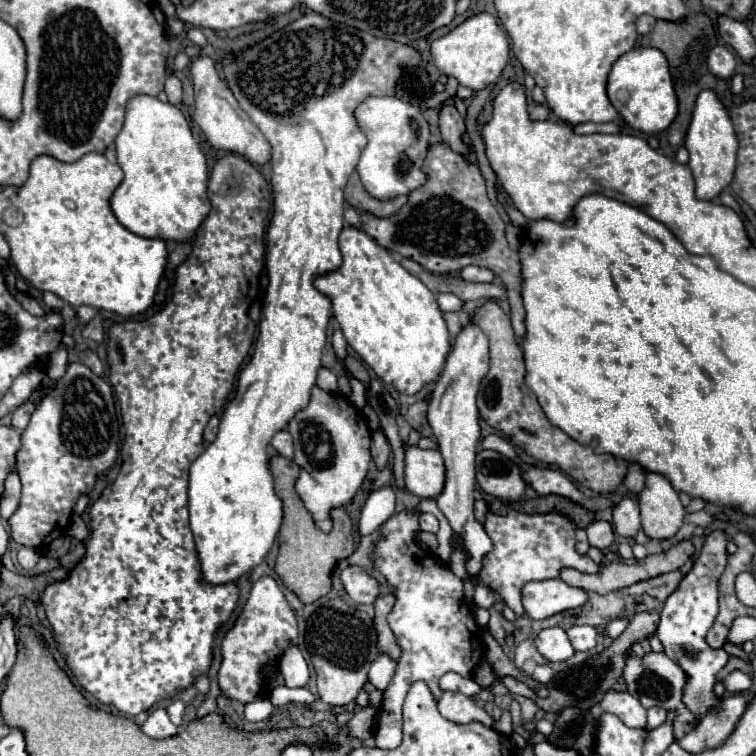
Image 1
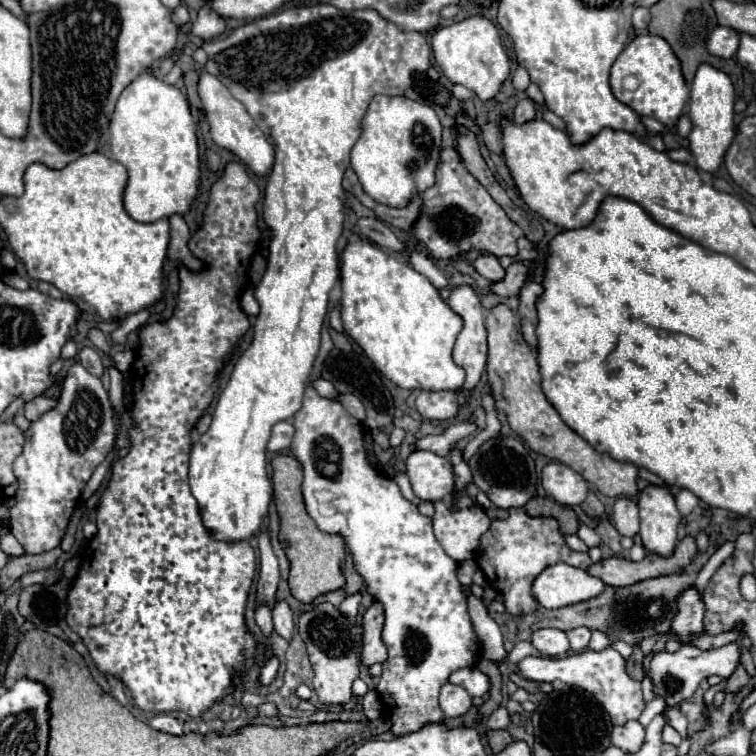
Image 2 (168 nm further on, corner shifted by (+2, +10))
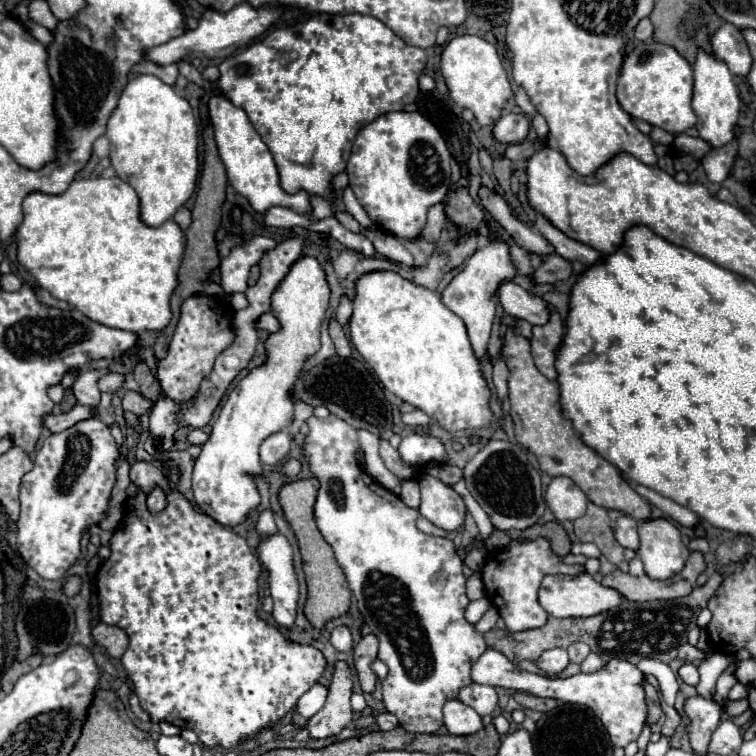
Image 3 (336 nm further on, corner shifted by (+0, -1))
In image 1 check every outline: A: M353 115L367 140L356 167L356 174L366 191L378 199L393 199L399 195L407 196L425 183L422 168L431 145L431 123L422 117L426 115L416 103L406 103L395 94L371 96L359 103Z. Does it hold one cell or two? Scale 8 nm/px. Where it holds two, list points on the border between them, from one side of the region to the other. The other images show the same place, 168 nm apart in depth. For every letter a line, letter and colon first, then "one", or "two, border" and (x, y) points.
A: one

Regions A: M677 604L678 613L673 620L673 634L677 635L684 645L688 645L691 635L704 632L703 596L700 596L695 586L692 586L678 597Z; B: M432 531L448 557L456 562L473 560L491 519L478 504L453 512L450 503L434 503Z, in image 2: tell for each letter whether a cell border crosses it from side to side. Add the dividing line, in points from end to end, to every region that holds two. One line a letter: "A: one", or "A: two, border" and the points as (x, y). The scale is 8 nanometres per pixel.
A: one
B: one

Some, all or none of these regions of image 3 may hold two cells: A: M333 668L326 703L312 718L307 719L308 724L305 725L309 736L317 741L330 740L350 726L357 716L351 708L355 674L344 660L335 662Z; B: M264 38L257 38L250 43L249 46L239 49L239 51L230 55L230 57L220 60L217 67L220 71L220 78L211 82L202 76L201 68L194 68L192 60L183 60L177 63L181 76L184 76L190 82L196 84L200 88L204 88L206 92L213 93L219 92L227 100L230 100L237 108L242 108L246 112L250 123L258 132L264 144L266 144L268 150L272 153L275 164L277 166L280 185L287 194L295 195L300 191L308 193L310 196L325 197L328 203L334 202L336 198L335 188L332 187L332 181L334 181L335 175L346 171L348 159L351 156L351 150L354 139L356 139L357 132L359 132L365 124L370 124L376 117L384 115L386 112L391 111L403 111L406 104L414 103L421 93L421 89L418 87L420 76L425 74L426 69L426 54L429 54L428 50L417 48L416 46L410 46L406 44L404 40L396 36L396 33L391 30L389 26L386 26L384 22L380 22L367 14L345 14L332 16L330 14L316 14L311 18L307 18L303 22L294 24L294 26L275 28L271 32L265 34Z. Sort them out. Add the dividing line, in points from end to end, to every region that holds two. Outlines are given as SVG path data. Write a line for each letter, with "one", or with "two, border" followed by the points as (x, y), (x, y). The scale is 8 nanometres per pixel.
A: one
B: one

